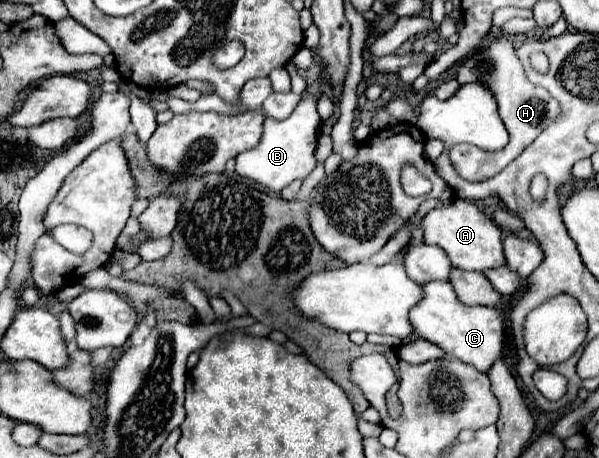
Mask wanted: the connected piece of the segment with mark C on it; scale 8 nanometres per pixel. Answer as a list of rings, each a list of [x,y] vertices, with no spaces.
[[[440,280],[422,284],[422,292],[422,300],[410,310],[410,324],[418,338],[440,346],[448,358],[462,360],[480,372],[486,372],[494,360],[502,358],[504,320],[494,308],[466,306],[458,302],[452,286]]]

